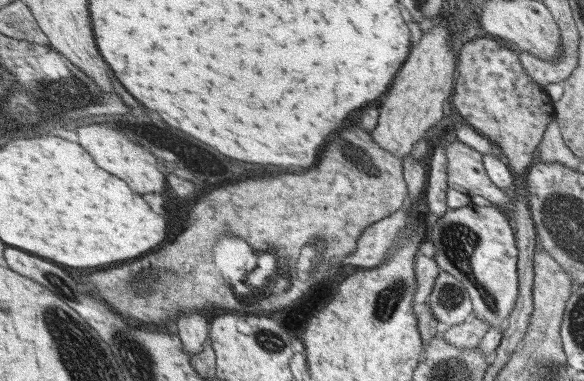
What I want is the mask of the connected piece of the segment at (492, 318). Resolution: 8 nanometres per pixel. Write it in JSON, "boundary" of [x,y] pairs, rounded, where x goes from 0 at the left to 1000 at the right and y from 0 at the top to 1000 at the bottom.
{"boundary":[[[844,535],[771,546],[736,609],[736,630],[747,656],[743,677],[753,703],[796,748],[808,782],[813,827],[860,869],[873,858],[873,832],[890,782],[890,682],[882,612],[868,559],[858,562]]]}

